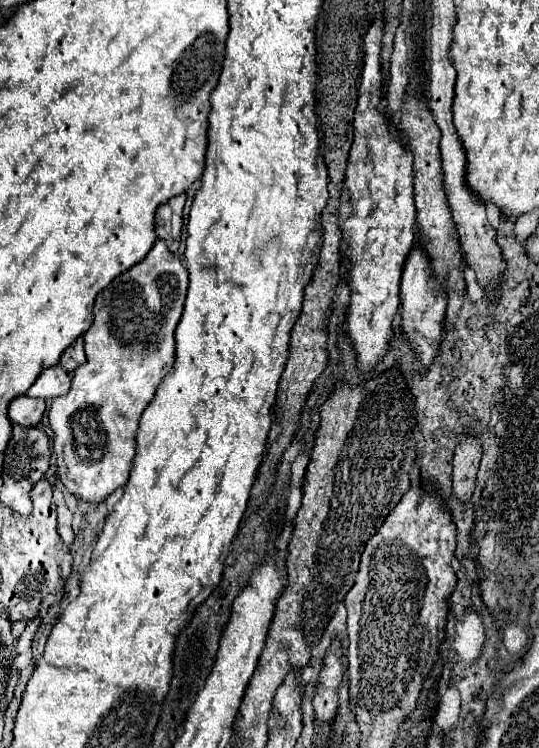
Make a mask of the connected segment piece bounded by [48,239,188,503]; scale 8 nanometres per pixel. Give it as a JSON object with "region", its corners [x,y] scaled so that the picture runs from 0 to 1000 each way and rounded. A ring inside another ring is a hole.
{"region":[[[289,322],[278,338],[249,357],[219,368],[197,386],[189,386],[174,405],[174,432],[156,448],[160,485],[148,488],[134,504],[134,517],[122,528],[96,536],[89,560],[100,576],[100,606],[108,640],[119,651],[163,670],[186,672],[219,651],[234,648],[249,614],[252,576],[263,549],[278,541],[297,509],[323,488],[323,440],[338,424],[349,386],[349,362],[323,344],[304,322]]]}

